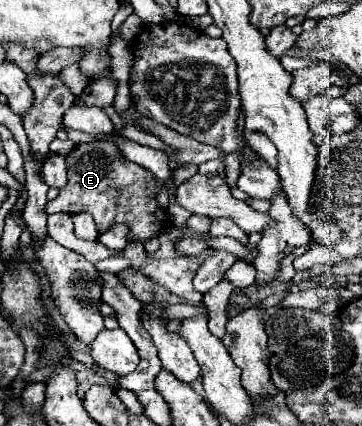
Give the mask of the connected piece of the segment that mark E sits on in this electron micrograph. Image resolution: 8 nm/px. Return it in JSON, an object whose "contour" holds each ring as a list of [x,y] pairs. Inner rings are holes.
{"contour":[[[109,141],[81,143],[65,159],[67,159],[67,185],[59,191],[59,195],[53,201],[49,201],[45,205],[47,213],[69,213],[69,215],[79,213],[79,211],[91,213],[101,233],[107,231],[113,223],[125,223],[131,229],[129,239],[133,239],[133,241],[147,241],[147,239],[157,237],[159,233],[163,233],[171,227],[167,211],[161,209],[155,201],[155,195],[163,185],[157,183],[147,169],[143,169],[141,165],[125,159],[113,143],[109,143]]]}

